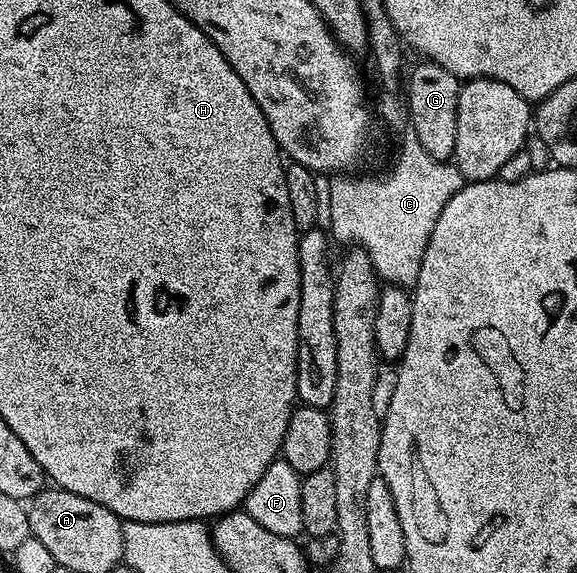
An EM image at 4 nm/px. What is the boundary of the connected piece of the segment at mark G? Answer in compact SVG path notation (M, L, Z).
M420 60L417 63L412 75L406 78L410 134L434 160L446 162L452 158L454 140L458 140L458 96L462 82L436 62Z

